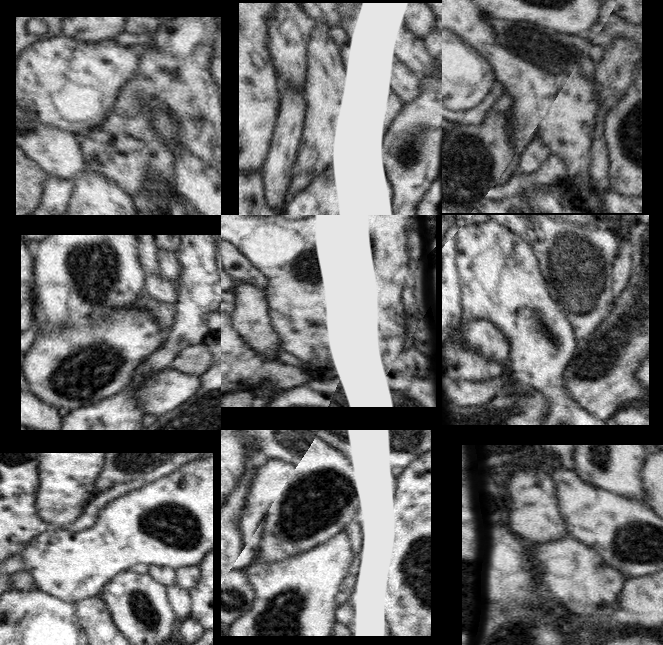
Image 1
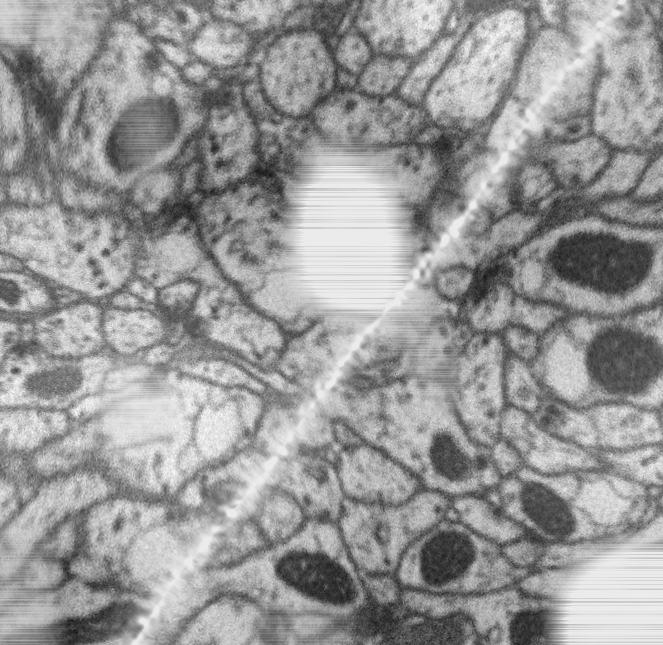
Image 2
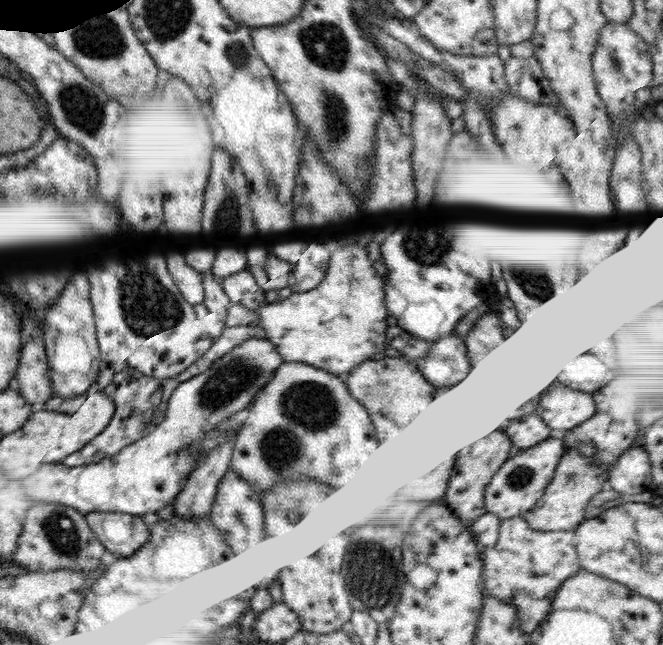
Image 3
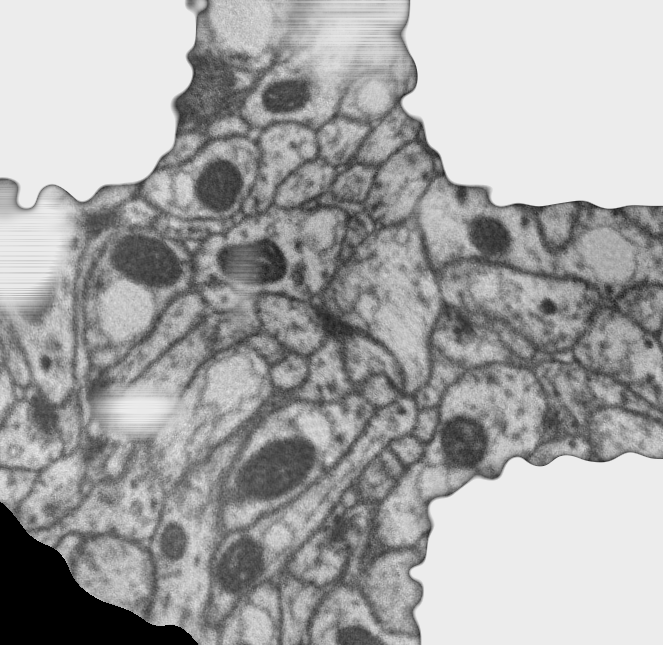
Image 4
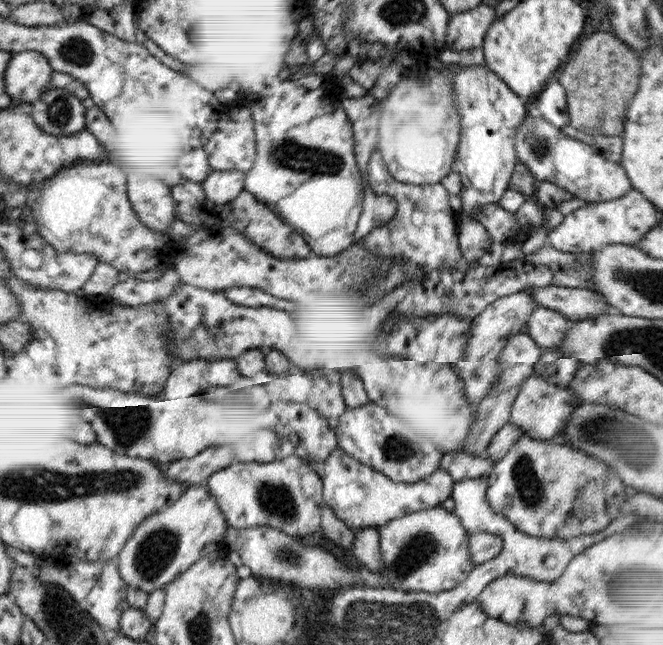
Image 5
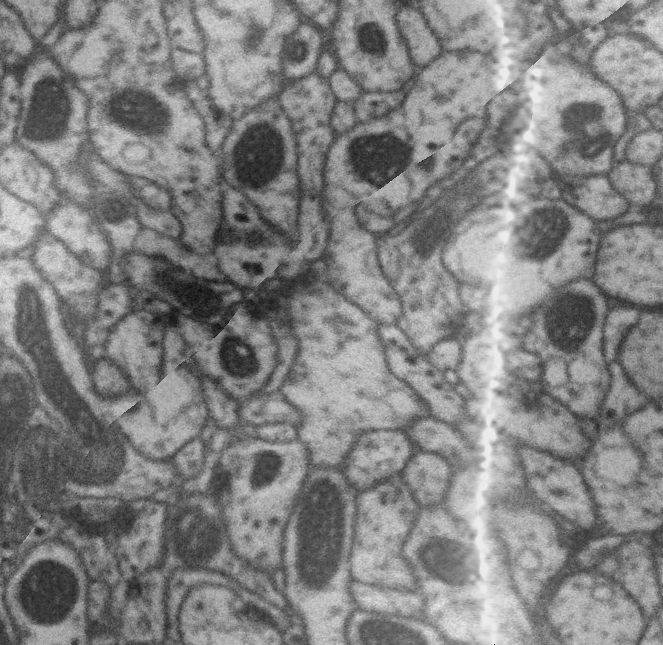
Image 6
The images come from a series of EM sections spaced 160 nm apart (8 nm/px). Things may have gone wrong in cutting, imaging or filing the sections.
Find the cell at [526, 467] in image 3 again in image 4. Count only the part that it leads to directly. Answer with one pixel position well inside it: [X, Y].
[370, 95]

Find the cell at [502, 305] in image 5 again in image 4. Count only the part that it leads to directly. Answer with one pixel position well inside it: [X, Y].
[297, 325]

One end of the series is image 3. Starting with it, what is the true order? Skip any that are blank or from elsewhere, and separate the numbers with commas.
3, 4, 2, 5, 6, 1

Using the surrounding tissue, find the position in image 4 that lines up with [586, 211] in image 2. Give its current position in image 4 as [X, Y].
[292, 515]

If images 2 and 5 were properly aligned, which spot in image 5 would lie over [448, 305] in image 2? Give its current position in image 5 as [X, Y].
[465, 262]

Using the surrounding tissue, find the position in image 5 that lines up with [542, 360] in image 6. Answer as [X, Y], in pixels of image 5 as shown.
[547, 186]

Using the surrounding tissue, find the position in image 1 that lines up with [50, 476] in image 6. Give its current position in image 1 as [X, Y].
[575, 273]

